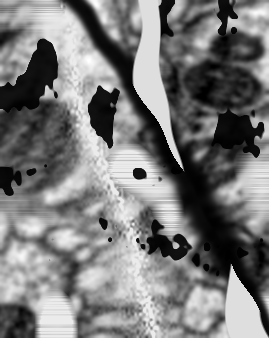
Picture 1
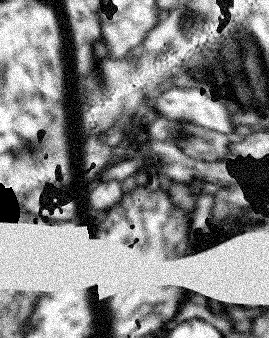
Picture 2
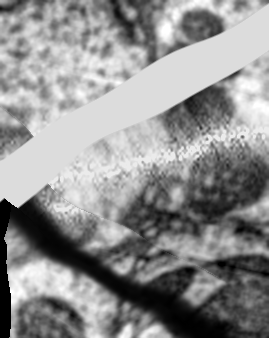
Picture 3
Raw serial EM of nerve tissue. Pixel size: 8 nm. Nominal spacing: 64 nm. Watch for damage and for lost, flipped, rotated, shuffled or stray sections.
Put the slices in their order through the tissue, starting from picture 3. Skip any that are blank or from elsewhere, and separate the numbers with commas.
3, 1, 2

